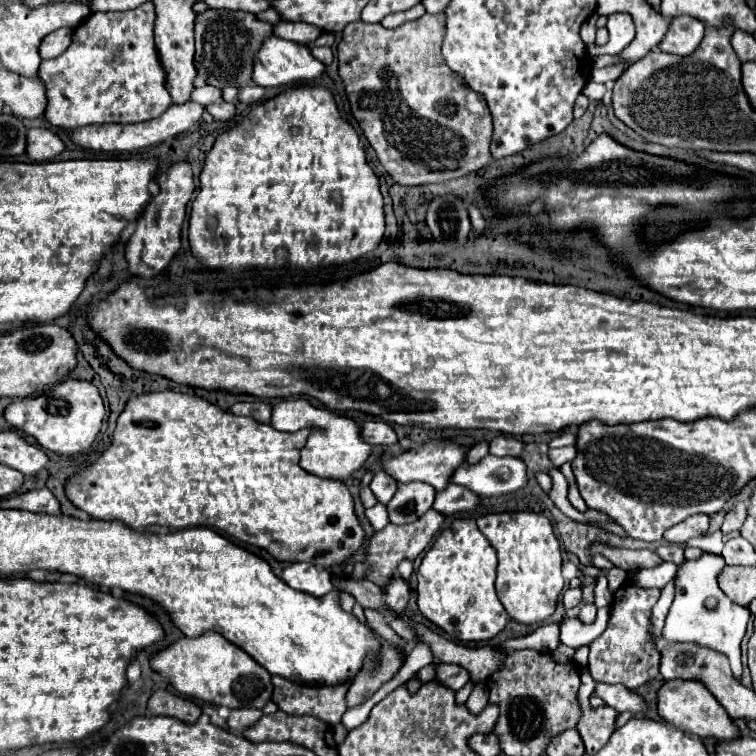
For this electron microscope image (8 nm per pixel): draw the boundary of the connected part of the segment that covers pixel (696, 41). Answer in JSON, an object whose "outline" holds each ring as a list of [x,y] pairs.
{"outline":[[[692,16],[674,18],[666,38],[660,44],[660,50],[678,54],[678,56],[688,56],[700,46],[704,32],[706,32],[706,26]]]}

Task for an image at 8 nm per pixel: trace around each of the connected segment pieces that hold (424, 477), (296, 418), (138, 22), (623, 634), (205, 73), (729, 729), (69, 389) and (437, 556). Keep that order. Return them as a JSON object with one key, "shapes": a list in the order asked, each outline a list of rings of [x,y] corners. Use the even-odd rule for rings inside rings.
{"shapes":[[[[428,440],[420,448],[412,448],[412,450],[398,454],[398,456],[386,458],[384,470],[390,476],[394,476],[398,482],[420,480],[420,482],[432,484],[440,492],[440,490],[444,490],[444,486],[448,486],[454,470],[466,462],[466,454],[468,454],[468,448],[454,442],[454,440]]],[[[290,398],[290,400],[282,400],[282,402],[274,404],[270,424],[272,424],[272,428],[282,430],[282,432],[298,432],[300,428],[314,430],[310,436],[310,442],[302,448],[300,466],[306,472],[316,474],[320,478],[346,480],[372,454],[372,444],[364,442],[364,438],[360,434],[360,426],[356,424],[354,418],[348,418],[344,414],[326,410],[326,408],[316,408],[304,398]]],[[[146,2],[134,10],[128,10],[128,12],[94,12],[90,14],[74,32],[74,38],[72,38],[72,44],[70,48],[54,58],[54,60],[42,60],[40,64],[40,78],[44,80],[46,88],[48,88],[48,108],[46,108],[46,120],[56,126],[56,128],[62,128],[62,130],[76,130],[80,126],[90,126],[90,124],[136,124],[136,122],[146,122],[146,120],[152,120],[156,116],[160,116],[170,104],[172,104],[172,98],[164,86],[164,68],[160,66],[160,60],[158,60],[158,54],[156,54],[156,48],[154,48],[154,22],[156,22],[156,10],[152,6],[152,2]],[[136,100],[138,100],[138,106],[140,110],[132,110],[136,106]]],[[[634,582],[622,584],[614,592],[614,602],[610,610],[608,628],[590,644],[588,670],[594,680],[624,684],[630,690],[636,690],[656,678],[660,678],[660,650],[652,634],[652,608],[660,598],[658,588],[642,588]]],[[[206,10],[196,18],[196,56],[194,64],[198,76],[204,78],[210,86],[226,88],[238,86],[244,88],[252,84],[252,66],[254,58],[266,38],[274,34],[270,22],[260,22],[254,14],[232,12],[232,10]]],[[[668,680],[658,692],[658,714],[676,728],[698,738],[714,738],[716,742],[728,742],[740,738],[740,730],[726,714],[720,702],[708,692],[702,682],[696,680]]],[[[64,380],[56,388],[52,388],[46,394],[40,394],[36,398],[16,400],[12,402],[4,418],[10,426],[16,430],[22,430],[30,434],[44,450],[52,450],[62,456],[74,456],[82,450],[88,450],[98,436],[104,420],[104,402],[98,392],[98,388],[84,380]]],[[[466,518],[452,522],[452,526],[436,538],[418,568],[418,610],[446,634],[460,634],[462,642],[494,638],[508,622],[508,614],[494,590],[496,564],[496,552],[478,530],[476,520]]]]}

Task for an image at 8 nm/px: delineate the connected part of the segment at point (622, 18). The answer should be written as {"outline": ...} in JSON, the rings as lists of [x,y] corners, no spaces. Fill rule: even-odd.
{"outline":[[[610,14],[606,28],[610,32],[608,44],[606,46],[587,45],[590,57],[620,54],[620,50],[624,50],[634,40],[634,22],[630,14]]]}

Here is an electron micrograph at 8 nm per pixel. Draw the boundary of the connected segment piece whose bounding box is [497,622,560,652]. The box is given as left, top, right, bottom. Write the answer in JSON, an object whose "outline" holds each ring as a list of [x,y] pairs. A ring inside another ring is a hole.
{"outline":[[[560,622],[540,626],[536,632],[522,638],[506,640],[497,648],[509,652],[511,650],[534,649],[540,652],[554,652],[560,644]]]}

